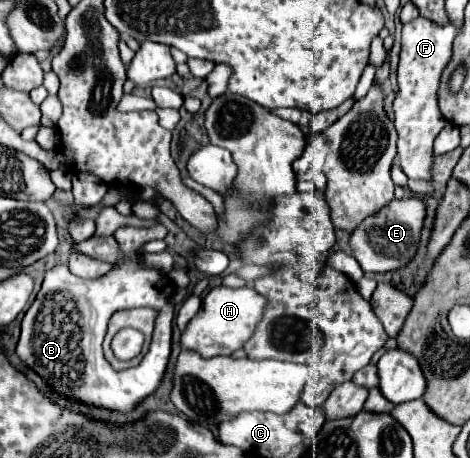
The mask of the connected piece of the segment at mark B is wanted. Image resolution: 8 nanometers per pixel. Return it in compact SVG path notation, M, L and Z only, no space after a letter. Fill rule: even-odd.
M123 262L123 266L113 268L97 280L75 278L65 264L53 266L45 272L43 286L23 316L17 356L25 366L37 372L53 392L65 396L67 400L115 412L135 410L147 396L159 390L167 370L173 320L173 306L169 304L169 298L173 290L175 284L171 278L159 274L157 270L143 270L143 266L135 266L135 262ZM137 306L151 306L159 310L151 350L143 356L139 366L115 372L105 360L101 348L107 322L113 312ZM79 332L81 336L75 344L75 334Z

